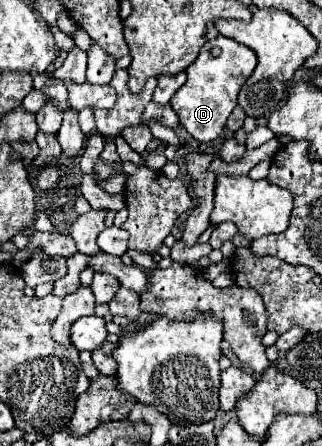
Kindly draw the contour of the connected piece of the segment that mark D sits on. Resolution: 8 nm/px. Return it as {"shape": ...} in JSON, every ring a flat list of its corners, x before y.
{"shape":[[217,36,201,48,197,60,185,70,187,82,173,94,169,102,179,122,195,140,211,142,221,134,231,110,237,106,239,88,253,74,255,64,257,56,249,46,229,40,225,36]]}

